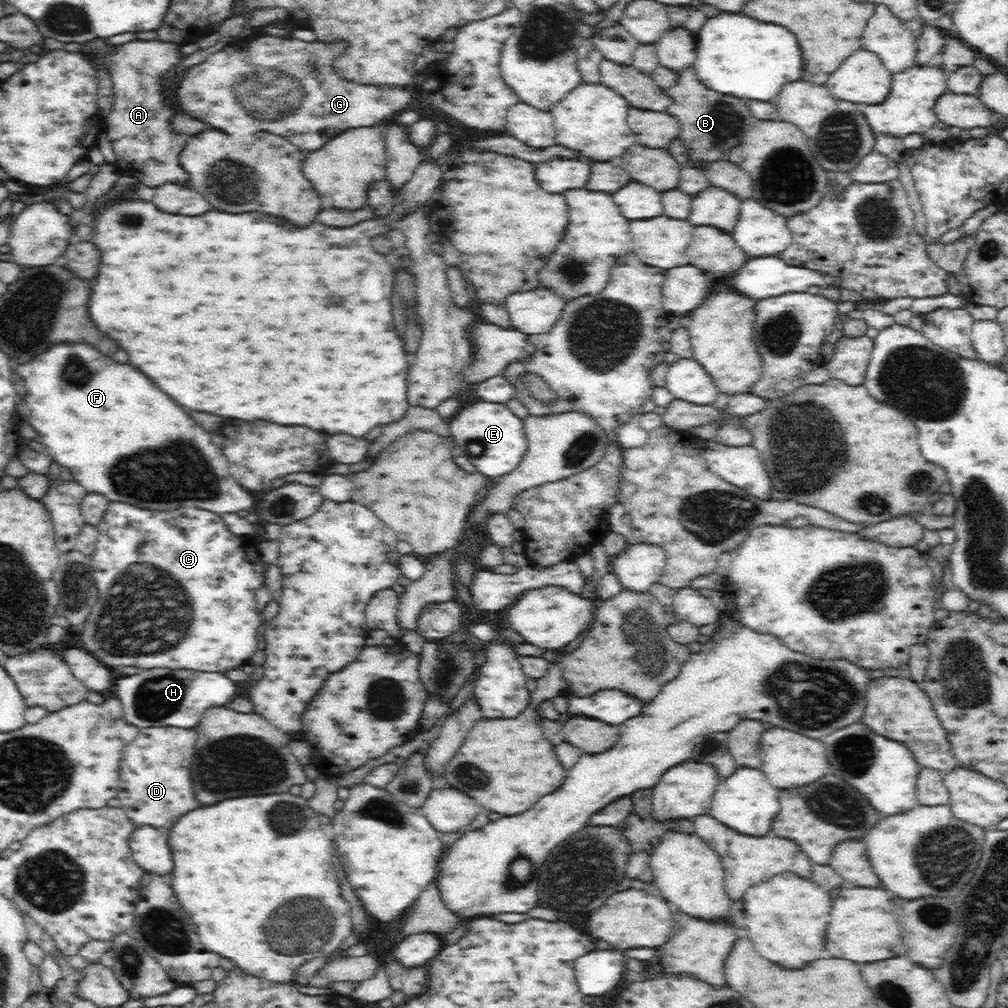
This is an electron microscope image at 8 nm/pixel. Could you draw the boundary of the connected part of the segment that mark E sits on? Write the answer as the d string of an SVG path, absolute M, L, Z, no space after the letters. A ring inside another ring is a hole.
M479 401L460 406L448 419L448 430L458 453L466 456L478 472L491 479L508 474L522 460L526 445L522 419L514 416L503 404Z

